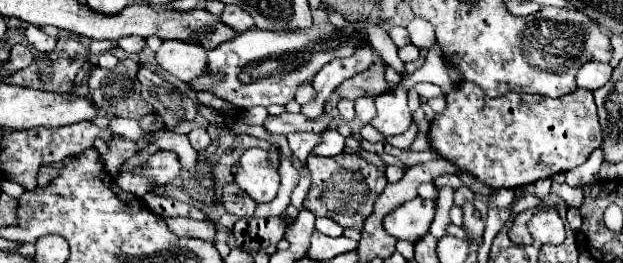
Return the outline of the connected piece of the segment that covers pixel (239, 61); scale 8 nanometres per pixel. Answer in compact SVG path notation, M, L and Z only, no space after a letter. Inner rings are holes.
M312 23L308 29L292 31L264 31L248 29L238 33L232 41L226 41L208 51L208 73L188 83L190 91L208 91L220 99L226 99L238 109L254 105L268 107L272 103L286 105L294 99L296 89L302 83L310 83L314 75L332 59L354 55L364 43L366 35L354 27L334 27L332 23Z

